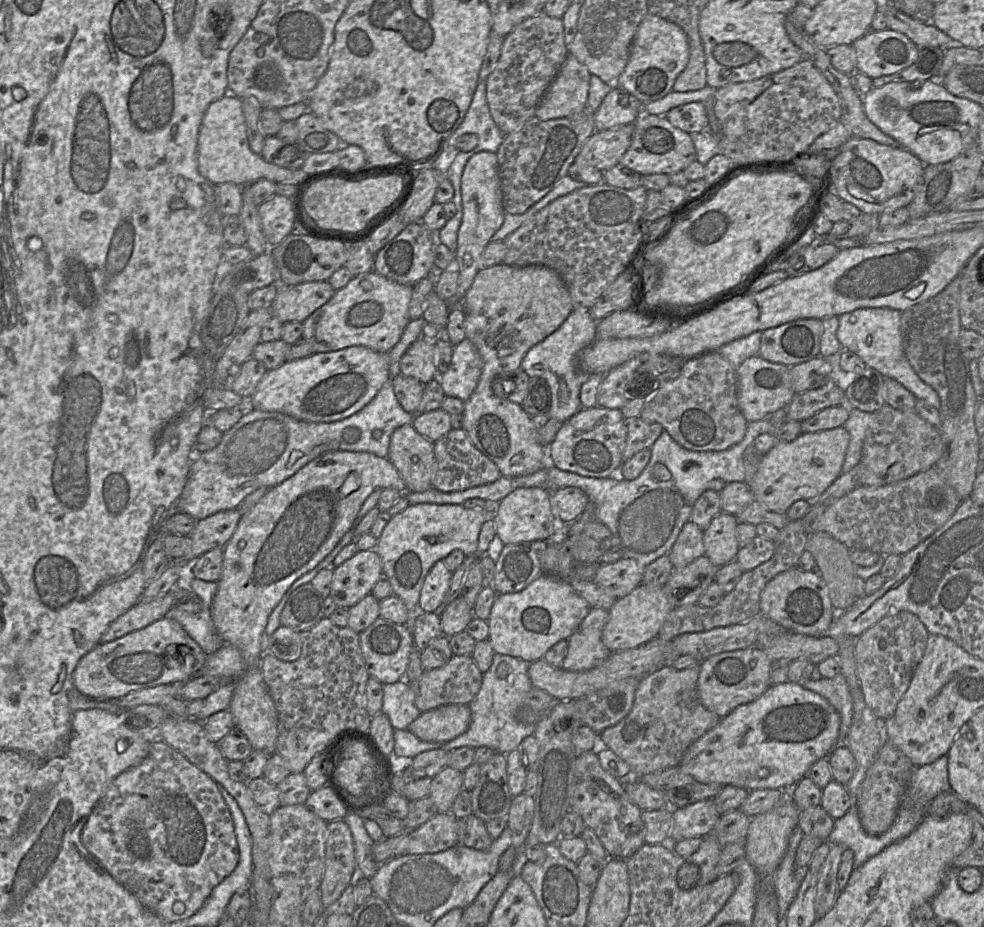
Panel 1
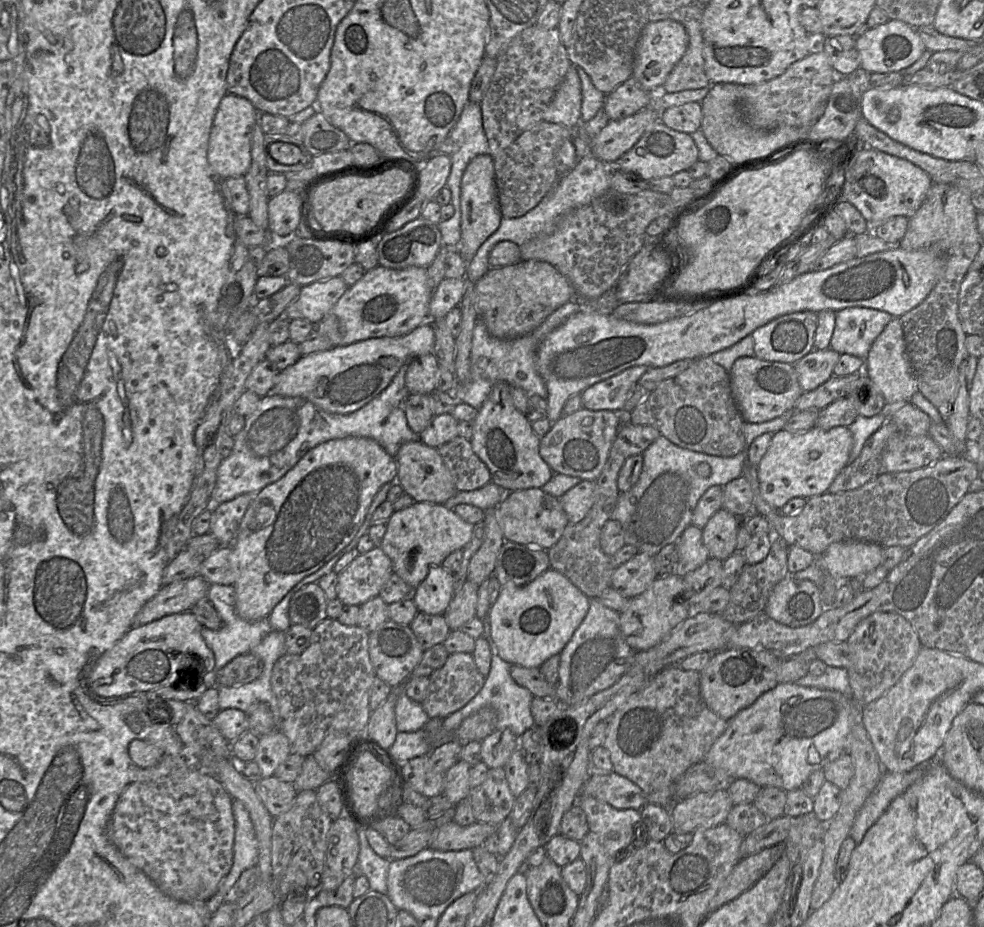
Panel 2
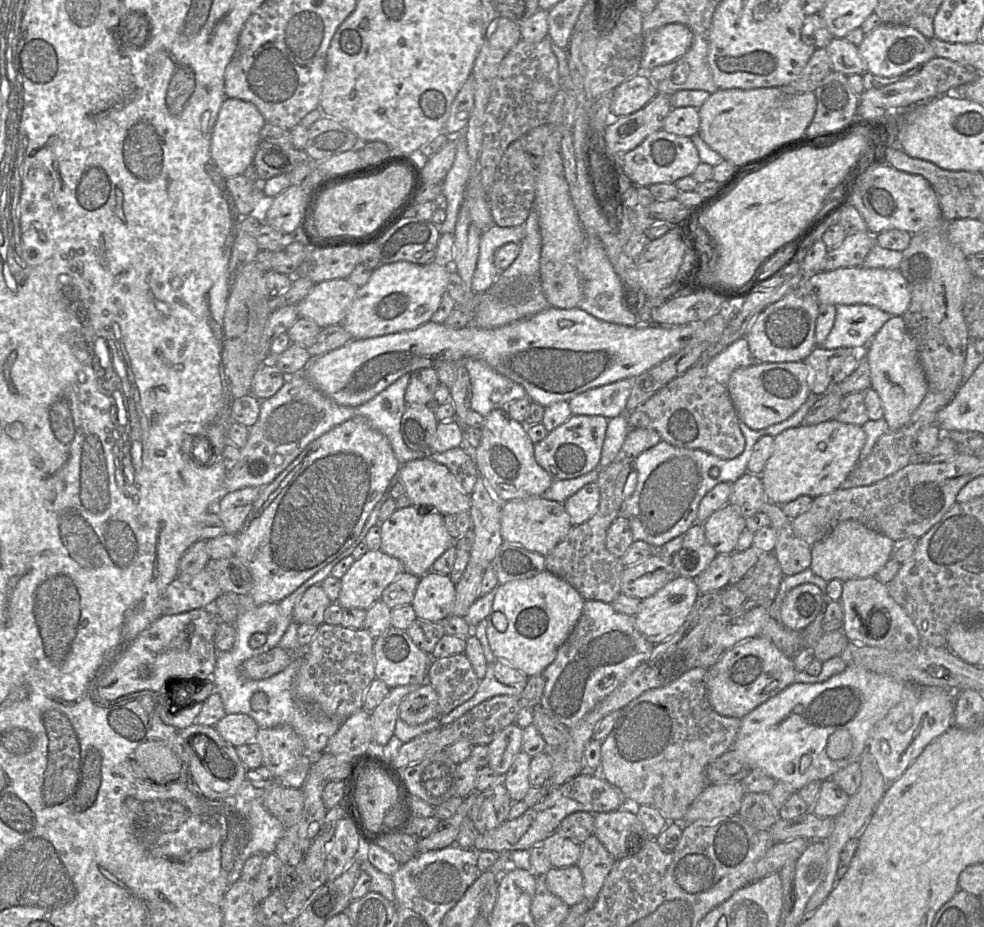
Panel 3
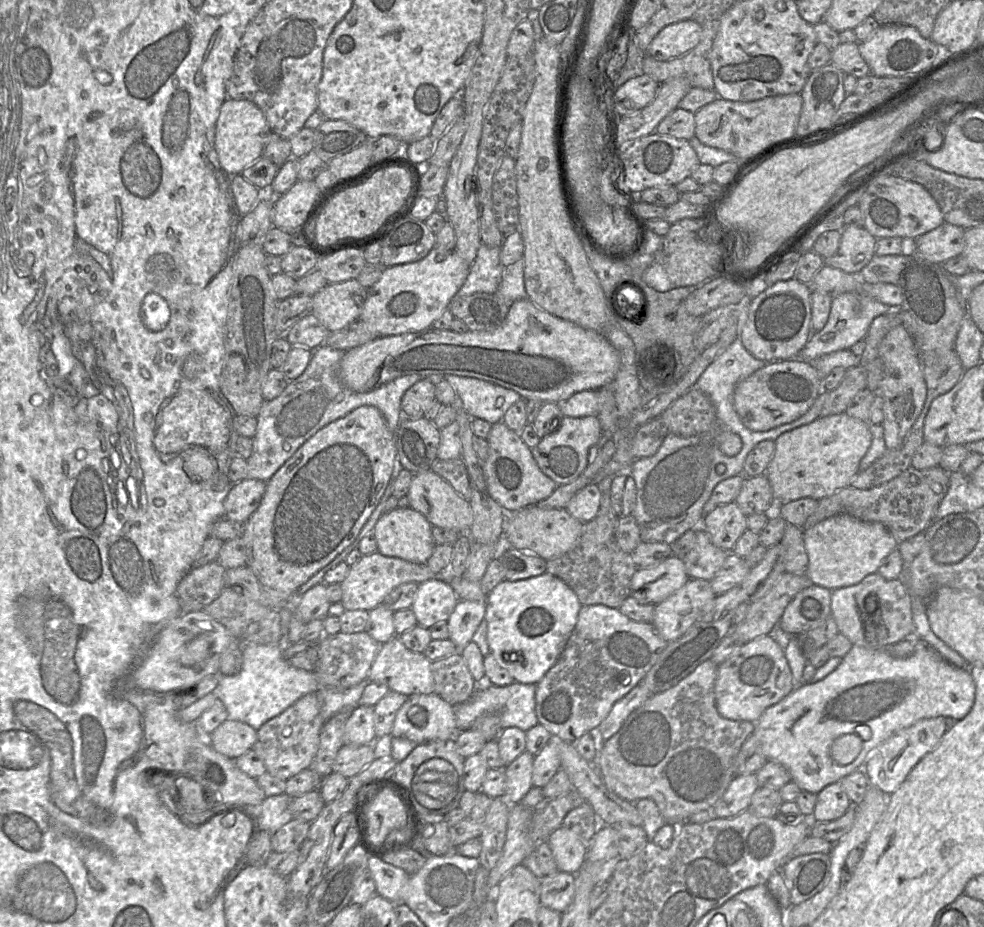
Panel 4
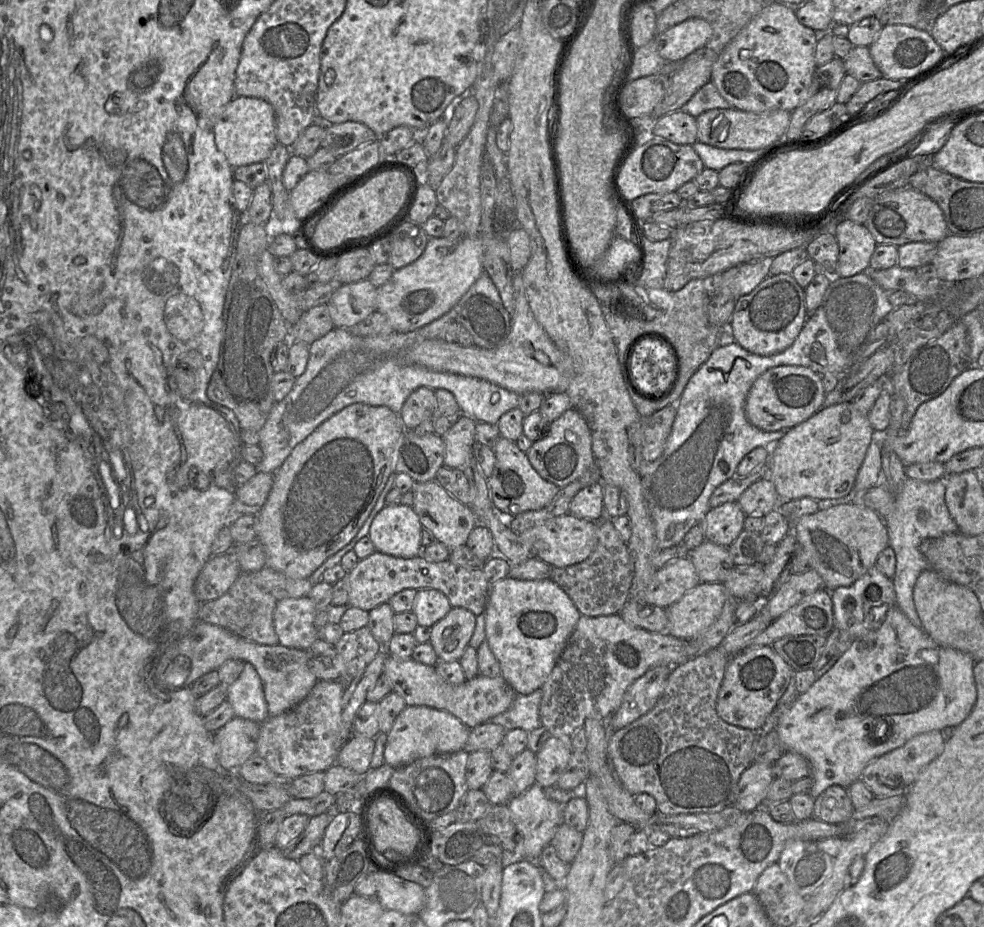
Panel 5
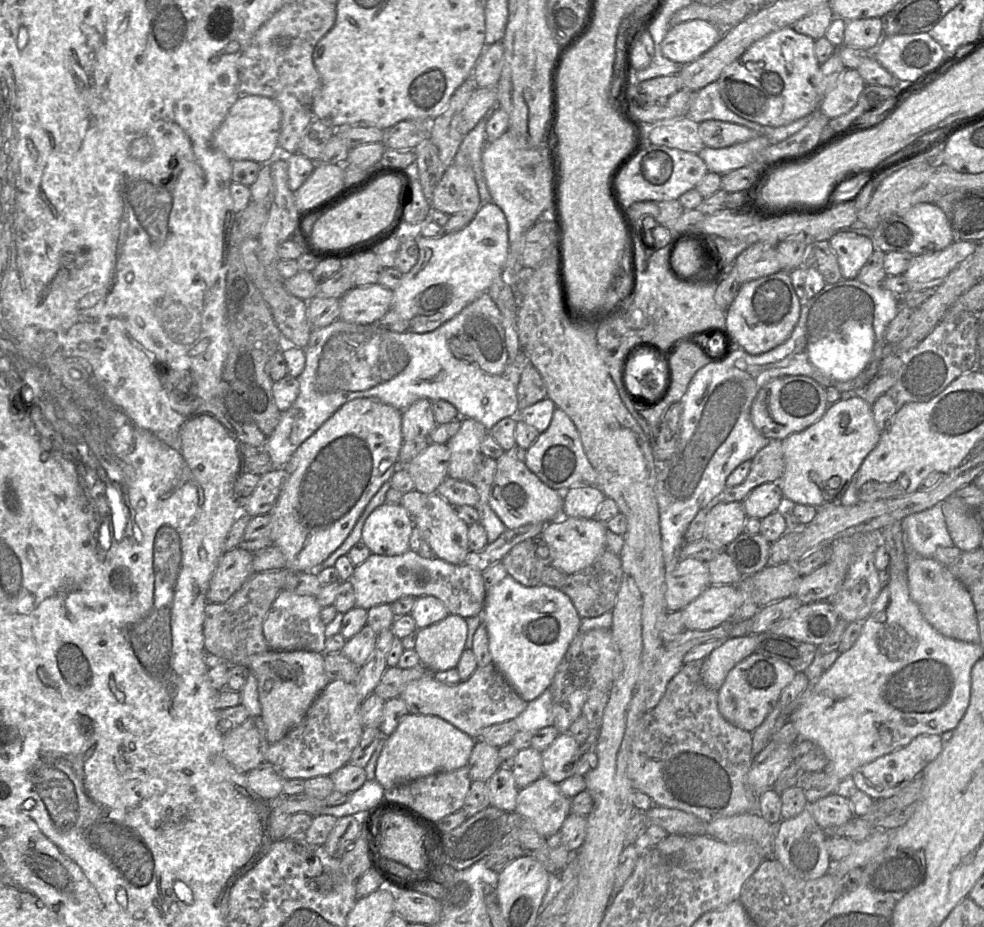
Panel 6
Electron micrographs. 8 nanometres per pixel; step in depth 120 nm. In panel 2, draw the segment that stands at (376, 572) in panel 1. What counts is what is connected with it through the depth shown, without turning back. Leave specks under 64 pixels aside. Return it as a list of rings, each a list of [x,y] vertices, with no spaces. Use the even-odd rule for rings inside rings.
[[[374,547],[338,574],[337,598],[344,605],[361,606],[379,595],[392,573],[390,558],[381,547]]]

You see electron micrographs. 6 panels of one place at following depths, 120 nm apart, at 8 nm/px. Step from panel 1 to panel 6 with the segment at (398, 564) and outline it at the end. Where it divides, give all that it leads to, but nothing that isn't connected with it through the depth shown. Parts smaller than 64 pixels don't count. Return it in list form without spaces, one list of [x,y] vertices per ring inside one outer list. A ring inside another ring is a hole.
[[[384,503],[368,516],[361,541],[372,554],[397,556],[410,551],[413,528],[414,518],[401,504]]]

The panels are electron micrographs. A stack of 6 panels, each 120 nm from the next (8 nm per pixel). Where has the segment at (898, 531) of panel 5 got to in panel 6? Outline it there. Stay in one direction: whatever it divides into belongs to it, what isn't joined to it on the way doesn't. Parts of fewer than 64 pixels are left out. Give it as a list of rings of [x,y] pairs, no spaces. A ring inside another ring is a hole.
[[[941,502],[935,504],[934,506],[932,506],[929,509],[923,510],[919,513],[914,513],[909,516],[906,516],[902,520],[902,526],[903,526],[903,545],[904,545],[905,552],[906,552],[906,564],[907,564],[907,554],[909,554],[912,550],[922,557],[933,558],[933,555],[934,555],[937,547],[955,546],[954,542],[952,541],[952,539],[949,535],[949,531],[947,529]]]

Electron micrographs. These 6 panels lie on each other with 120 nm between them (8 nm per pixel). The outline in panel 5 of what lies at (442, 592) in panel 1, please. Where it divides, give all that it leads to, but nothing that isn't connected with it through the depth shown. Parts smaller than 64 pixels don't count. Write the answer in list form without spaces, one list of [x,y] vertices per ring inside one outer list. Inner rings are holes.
[[[435,589],[418,590],[412,612],[417,619],[417,627],[432,627],[444,618],[452,606],[448,598]]]

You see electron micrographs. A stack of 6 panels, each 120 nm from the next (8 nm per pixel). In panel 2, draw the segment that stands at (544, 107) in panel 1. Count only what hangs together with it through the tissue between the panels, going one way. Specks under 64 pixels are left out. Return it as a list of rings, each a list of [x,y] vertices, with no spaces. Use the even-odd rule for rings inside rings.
[[[571,64],[545,110],[543,120],[573,128],[581,123],[581,107],[581,80],[576,67]]]

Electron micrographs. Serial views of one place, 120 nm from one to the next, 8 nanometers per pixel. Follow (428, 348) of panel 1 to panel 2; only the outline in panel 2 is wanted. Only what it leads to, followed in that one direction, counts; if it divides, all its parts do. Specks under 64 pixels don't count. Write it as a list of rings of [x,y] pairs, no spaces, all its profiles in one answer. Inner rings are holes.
[[[434,353],[415,357],[408,362],[406,388],[410,394],[432,395],[438,381],[439,363]]]

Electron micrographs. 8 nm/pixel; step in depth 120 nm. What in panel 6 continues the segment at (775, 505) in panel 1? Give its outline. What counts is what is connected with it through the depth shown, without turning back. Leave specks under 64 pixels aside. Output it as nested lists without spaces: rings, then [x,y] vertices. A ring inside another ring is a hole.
[[[854,396],[829,404],[815,423],[781,441],[784,471],[778,482],[784,504],[818,508],[839,502],[854,474],[877,445],[881,433],[873,418],[872,405],[861,397]]]

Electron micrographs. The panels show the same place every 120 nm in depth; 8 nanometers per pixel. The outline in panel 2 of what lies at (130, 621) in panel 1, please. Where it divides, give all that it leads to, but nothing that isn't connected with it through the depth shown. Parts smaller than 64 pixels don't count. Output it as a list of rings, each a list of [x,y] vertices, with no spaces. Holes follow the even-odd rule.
[[[199,574],[163,585],[137,613],[133,627],[140,627],[171,614],[190,611],[197,602],[207,598],[209,586]]]

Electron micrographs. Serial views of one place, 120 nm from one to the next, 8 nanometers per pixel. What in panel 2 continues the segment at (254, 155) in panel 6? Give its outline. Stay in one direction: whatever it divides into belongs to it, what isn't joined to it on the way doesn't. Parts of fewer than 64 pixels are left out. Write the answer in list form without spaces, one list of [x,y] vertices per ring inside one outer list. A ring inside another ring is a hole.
[[[231,93],[221,99],[211,128],[207,159],[213,171],[224,179],[241,177],[251,164],[253,130],[258,111],[246,98]]]

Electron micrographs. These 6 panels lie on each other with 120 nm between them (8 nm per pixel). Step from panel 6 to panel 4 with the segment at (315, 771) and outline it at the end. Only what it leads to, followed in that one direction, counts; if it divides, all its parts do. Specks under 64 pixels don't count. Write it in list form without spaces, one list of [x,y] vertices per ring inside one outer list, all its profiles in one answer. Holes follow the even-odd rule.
[[[306,694],[258,729],[257,741],[252,749],[262,758],[267,772],[288,780],[310,767],[319,748],[320,733],[324,723],[317,694]]]

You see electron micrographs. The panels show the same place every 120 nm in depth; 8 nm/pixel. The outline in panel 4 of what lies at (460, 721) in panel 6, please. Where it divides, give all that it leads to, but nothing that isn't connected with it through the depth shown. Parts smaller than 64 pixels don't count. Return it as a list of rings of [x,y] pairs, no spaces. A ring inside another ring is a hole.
[[[395,635],[388,642],[381,644],[379,652],[370,668],[368,681],[382,682],[389,687],[390,691],[406,696],[435,693],[432,661],[423,653],[416,653],[407,649],[398,635]]]

